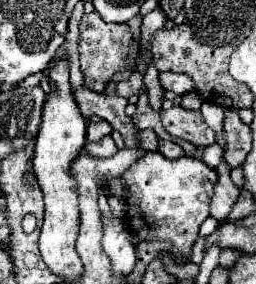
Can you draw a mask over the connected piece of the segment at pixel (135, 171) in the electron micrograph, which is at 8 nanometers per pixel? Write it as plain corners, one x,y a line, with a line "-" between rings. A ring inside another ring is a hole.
149,151
121,179
125,181
131,193
125,199
127,217
133,217
131,231
143,241
171,241
171,255
179,263
179,257
189,259
193,241
199,235
199,227
209,217
209,201
217,183
217,171
195,157
183,155
181,159
167,159
157,151

